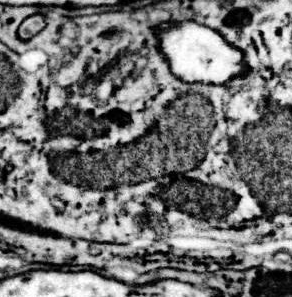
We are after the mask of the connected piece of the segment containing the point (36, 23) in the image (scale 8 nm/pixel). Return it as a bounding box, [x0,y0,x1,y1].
[17,16,45,42]

